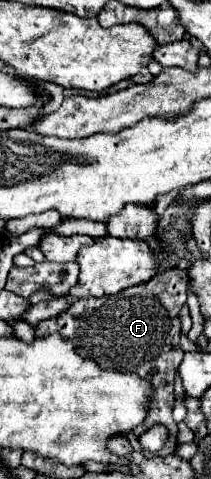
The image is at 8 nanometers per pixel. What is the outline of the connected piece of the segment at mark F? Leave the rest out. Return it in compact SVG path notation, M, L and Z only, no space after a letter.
M175 267L173 271L161 271L147 283L129 287L115 295L77 299L75 303L71 303L67 311L63 311L53 319L41 321L35 327L37 339L43 339L51 333L59 333L63 339L73 343L75 351L83 359L93 359L103 369L135 373L151 383L153 395L147 405L147 417L141 423L141 427L135 427L131 435L127 435L135 451L141 451L137 435L141 435L155 423L163 423L169 429L169 441L159 455L171 455L177 449L177 423L171 417L171 409L175 403L173 397L175 373L179 363L183 361L183 349L179 345L181 337L179 311L187 301L187 291L189 291L187 273Z

